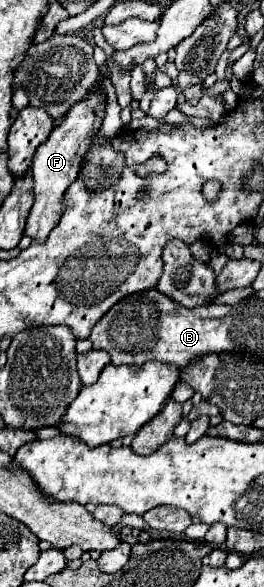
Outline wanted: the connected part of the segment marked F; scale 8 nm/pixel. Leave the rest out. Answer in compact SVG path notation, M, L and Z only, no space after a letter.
M97 92L89 94L85 100L77 102L53 128L53 132L49 134L49 138L37 148L33 162L31 162L31 172L33 172L33 194L35 194L35 204L29 212L27 218L27 226L25 232L31 238L37 240L45 240L47 234L55 228L55 224L59 222L59 216L63 212L63 194L67 190L67 186L77 178L85 152L89 148L89 142L93 138L93 134L101 128L101 122L105 118L105 110L107 110L107 98L97 96Z

